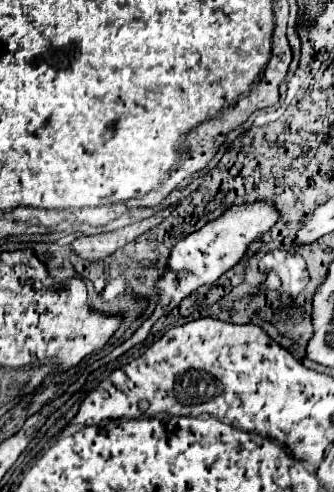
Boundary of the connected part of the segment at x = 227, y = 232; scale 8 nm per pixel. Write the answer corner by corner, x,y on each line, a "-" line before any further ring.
258,200
258,202
252,202
252,204
234,204
228,210
224,210
216,220
206,222
200,230
196,230
196,232
188,234
186,238
182,238
172,248
172,254
170,254
170,260
168,260
168,270
164,272
164,276
156,284
158,294
160,294
160,302
158,302
158,308
154,310
154,314
132,334
132,338
116,347
105,357
94,362
92,367
95,366
98,369
105,366
125,354
126,350
130,350
136,344
144,342
154,323
164,315
168,308
178,306
196,288
200,288
204,284
214,284
224,272
228,272
234,264
238,264
246,256
248,246
264,230
270,230
276,224
278,218
280,218
280,212
276,210
276,206
272,202
266,202
266,200

